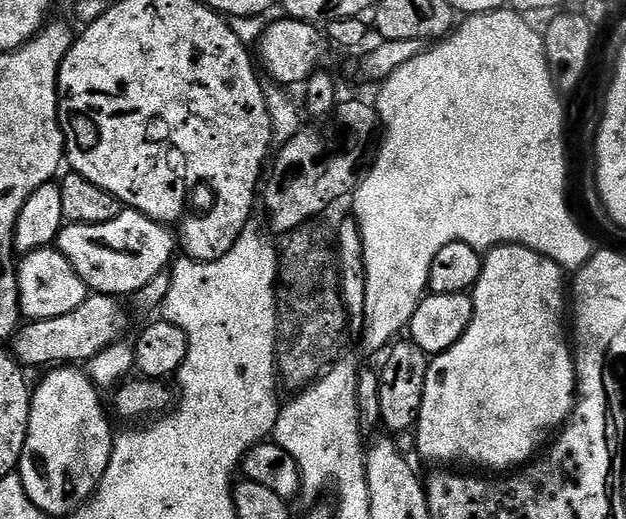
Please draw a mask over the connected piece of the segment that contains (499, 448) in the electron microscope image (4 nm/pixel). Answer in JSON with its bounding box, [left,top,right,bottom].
[413,244,577,470]

